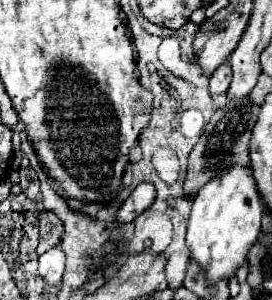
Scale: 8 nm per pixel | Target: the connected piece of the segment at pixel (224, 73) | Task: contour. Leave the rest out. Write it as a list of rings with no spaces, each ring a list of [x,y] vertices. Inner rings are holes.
[[[225,61],[223,65],[217,67],[217,71],[209,79],[211,95],[215,95],[215,97],[225,95],[225,91],[229,89],[229,83],[231,83],[231,65]]]

